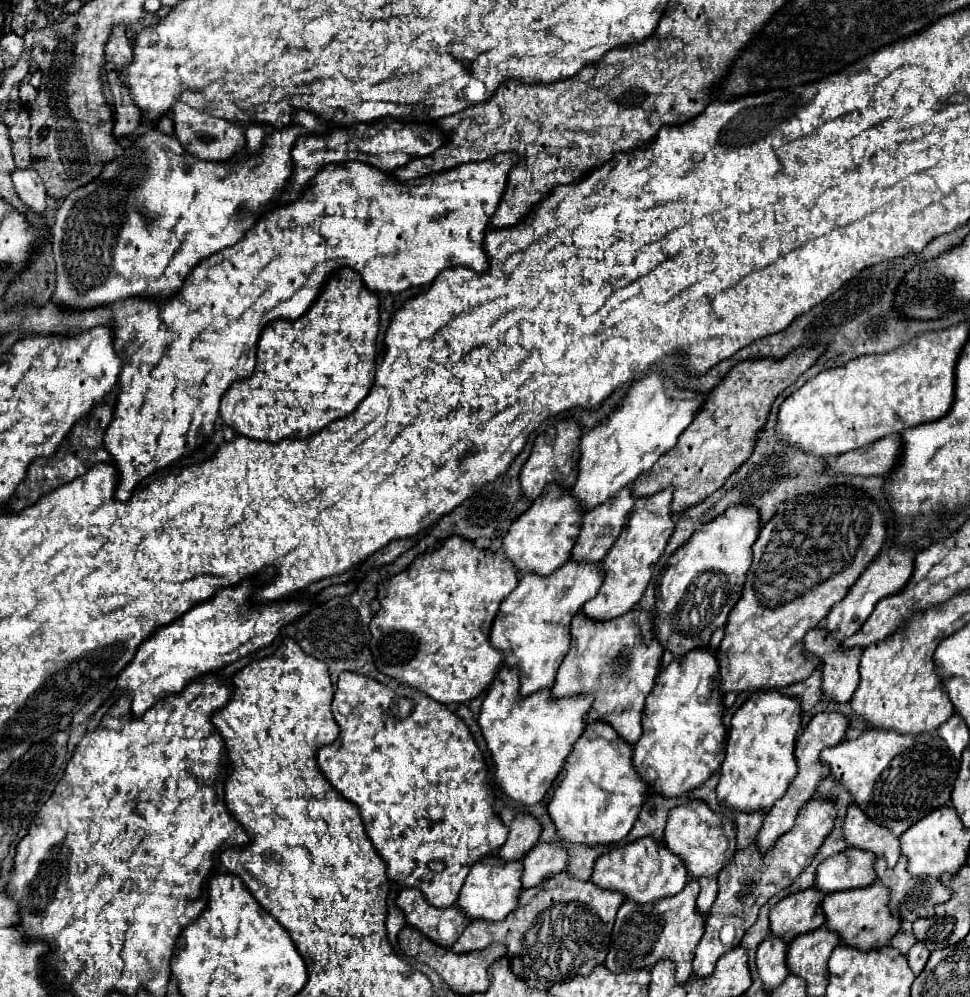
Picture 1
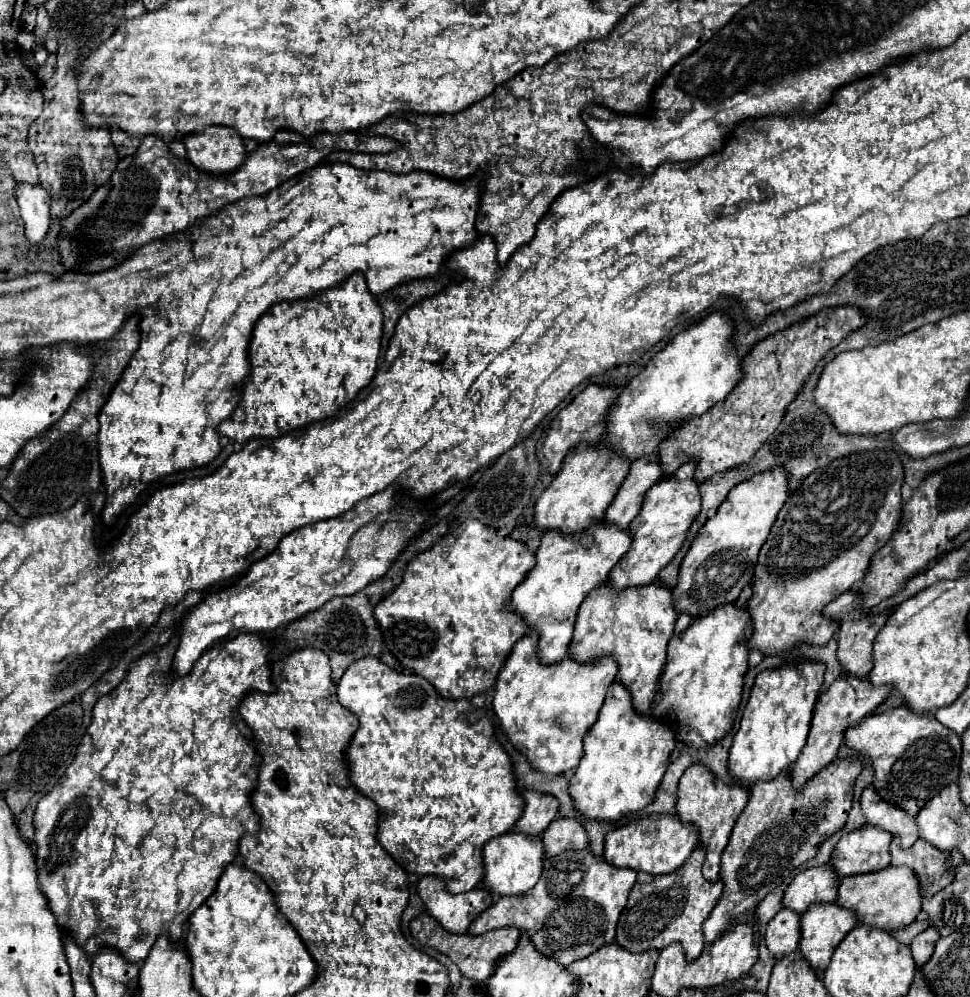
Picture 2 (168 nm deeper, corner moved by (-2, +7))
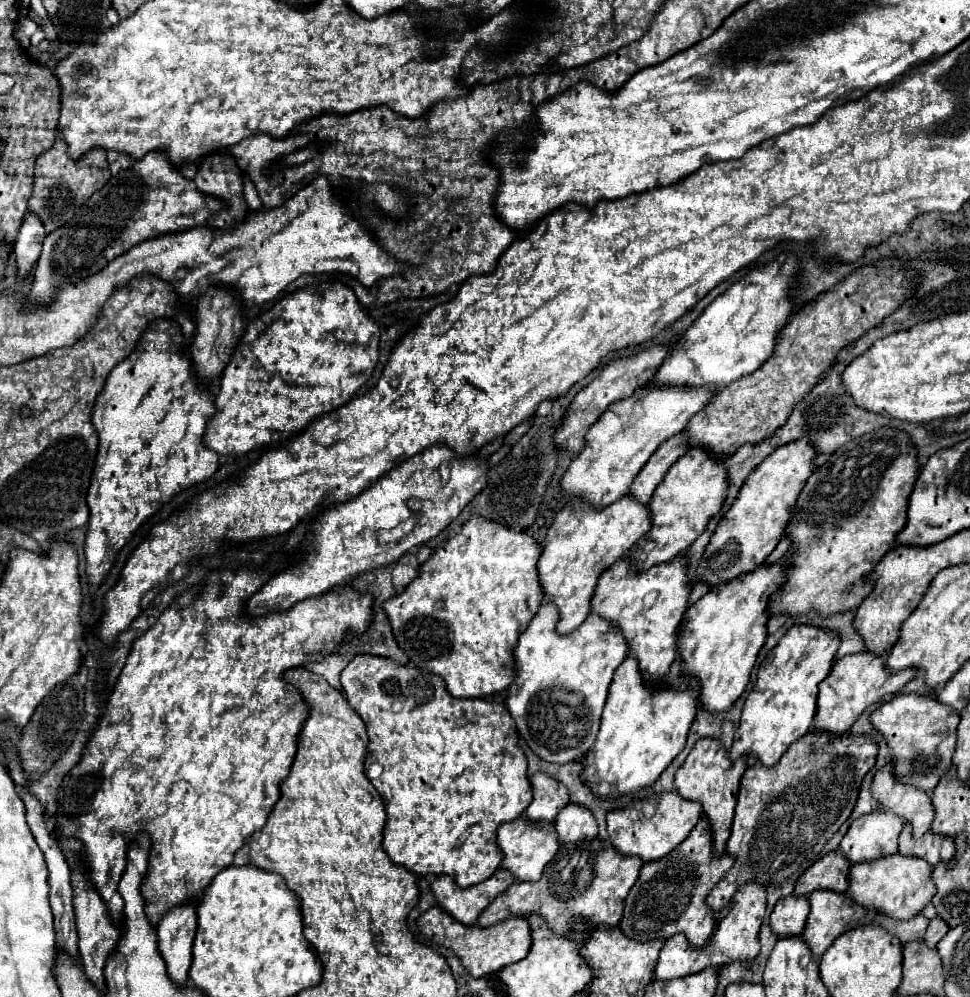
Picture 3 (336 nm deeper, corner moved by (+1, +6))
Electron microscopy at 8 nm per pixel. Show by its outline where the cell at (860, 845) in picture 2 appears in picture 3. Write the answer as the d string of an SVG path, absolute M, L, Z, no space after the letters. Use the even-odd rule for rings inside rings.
M874 810L854 820L840 842L840 852L850 864L888 858L898 852L898 836L904 822L888 810Z

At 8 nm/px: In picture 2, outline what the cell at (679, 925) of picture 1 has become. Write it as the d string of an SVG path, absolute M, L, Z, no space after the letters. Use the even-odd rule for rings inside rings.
M699 843L691 857L673 873L663 877L651 877L639 873L635 887L629 893L629 901L617 923L615 941L631 951L643 953L647 949L665 949L669 943L683 943L687 961L695 961L703 951L703 921L711 913L713 905L721 897L721 881L705 881L701 865L705 861L705 847Z

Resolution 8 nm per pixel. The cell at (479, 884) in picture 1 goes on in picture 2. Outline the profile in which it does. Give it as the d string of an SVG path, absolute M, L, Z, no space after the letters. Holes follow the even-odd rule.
M503 833L493 837L483 849L485 861L485 879L483 887L487 887L495 895L521 895L535 887L543 871L543 855L545 847L541 835L527 835L527 833Z

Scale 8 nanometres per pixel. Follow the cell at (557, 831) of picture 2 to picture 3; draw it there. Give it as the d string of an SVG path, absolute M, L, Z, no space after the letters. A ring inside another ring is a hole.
M568 804L554 820L558 842L570 844L570 842L582 842L582 840L594 840L598 834L598 826L594 816L578 804Z

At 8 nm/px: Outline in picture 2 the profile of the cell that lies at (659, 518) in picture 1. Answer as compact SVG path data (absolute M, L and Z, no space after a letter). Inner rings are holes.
M687 461L675 473L663 477L645 493L643 509L639 511L637 519L629 525L629 531L633 535L633 545L609 573L611 587L621 591L627 587L653 583L659 571L681 549L683 541L687 539L687 531L695 521L695 517L699 515L699 511L701 511L701 499L699 499L699 483L695 479L695 461Z

